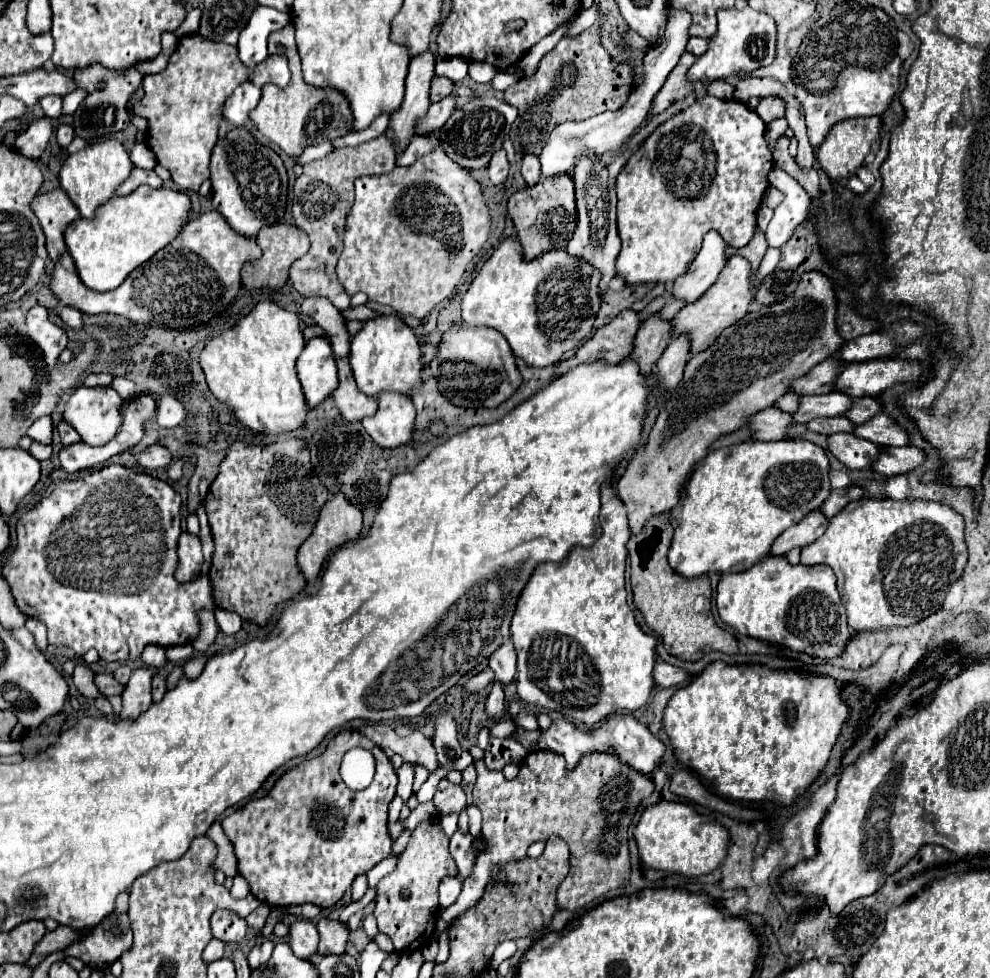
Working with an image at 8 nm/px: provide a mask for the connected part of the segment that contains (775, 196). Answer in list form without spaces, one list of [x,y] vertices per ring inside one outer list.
[[[770,186],[770,188],[768,188],[768,192],[766,192],[766,198],[764,198],[764,204],[766,204],[768,208],[772,208],[772,210],[774,210],[782,200],[784,200],[782,192],[780,192],[780,190],[776,190],[774,186]]]

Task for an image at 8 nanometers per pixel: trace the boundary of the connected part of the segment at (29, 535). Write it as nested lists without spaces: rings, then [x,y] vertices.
[[[110,464],[110,466],[104,466],[100,472],[86,474],[84,478],[78,478],[78,480],[56,480],[52,486],[48,486],[42,500],[36,504],[36,508],[32,508],[28,514],[24,514],[18,520],[16,532],[18,532],[18,546],[6,558],[2,574],[4,574],[6,582],[10,584],[16,606],[26,616],[36,618],[36,620],[46,624],[48,644],[52,644],[52,646],[72,648],[78,656],[82,656],[90,648],[96,648],[100,658],[104,658],[108,662],[138,660],[142,650],[150,644],[158,644],[164,648],[192,644],[200,632],[200,618],[198,618],[200,612],[202,610],[216,612],[210,578],[206,574],[196,574],[190,582],[178,582],[176,580],[176,570],[178,570],[176,542],[178,542],[178,536],[182,532],[182,500],[180,500],[180,494],[168,482],[162,482],[162,480],[158,480],[146,472],[134,472],[132,468],[122,466],[122,464]]]

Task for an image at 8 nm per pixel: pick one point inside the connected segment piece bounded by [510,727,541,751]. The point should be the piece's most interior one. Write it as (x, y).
(528, 739)

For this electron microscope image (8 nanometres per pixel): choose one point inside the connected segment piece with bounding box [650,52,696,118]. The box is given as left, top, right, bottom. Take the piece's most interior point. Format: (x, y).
(676, 87)

